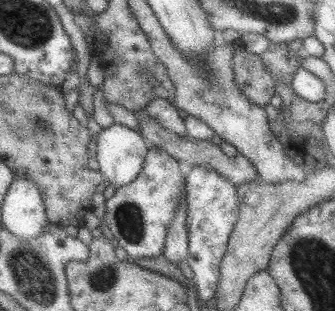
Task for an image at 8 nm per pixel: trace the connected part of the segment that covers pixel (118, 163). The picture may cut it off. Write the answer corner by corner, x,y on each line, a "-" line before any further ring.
116,122
97,134
95,158
105,183
114,188
130,183
140,173
149,145
139,133

